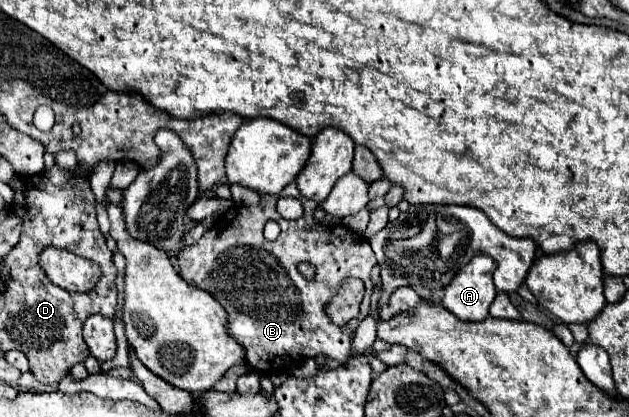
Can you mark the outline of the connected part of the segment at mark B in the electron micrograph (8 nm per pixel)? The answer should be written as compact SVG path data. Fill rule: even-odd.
M294 181L282 189L282 197L296 197L304 207L304 215L296 221L288 221L280 217L280 213L276 211L276 201L280 199L280 195L262 195L262 203L256 207L244 207L244 205L230 207L224 213L226 215L224 227L214 225L202 235L198 243L194 243L192 247L186 247L182 253L176 255L180 265L180 275L184 277L184 281L194 283L196 287L208 291L226 309L228 333L246 349L246 363L252 369L264 371L264 373L276 373L280 369L290 369L298 361L298 357L316 357L320 353L324 353L328 359L344 363L350 353L352 335L358 323L368 315L368 309L370 309L370 295L372 295L370 271L376 265L376 257L368 241L362 239L358 233L346 229L344 225L340 229L336 225L328 227L318 223L314 219L314 209L318 207L318 203L302 197ZM268 219L278 221L278 225L282 227L280 237L276 241L256 241L256 235L258 237L262 235L264 223ZM304 261L316 267L314 279L306 279L298 271L298 265ZM346 277L358 277L364 281L366 301L362 301L360 305L360 315L354 321L350 321L346 329L338 329L338 325L334 325L334 321L326 317L326 301L334 297L334 289L338 289L338 285L342 285Z

